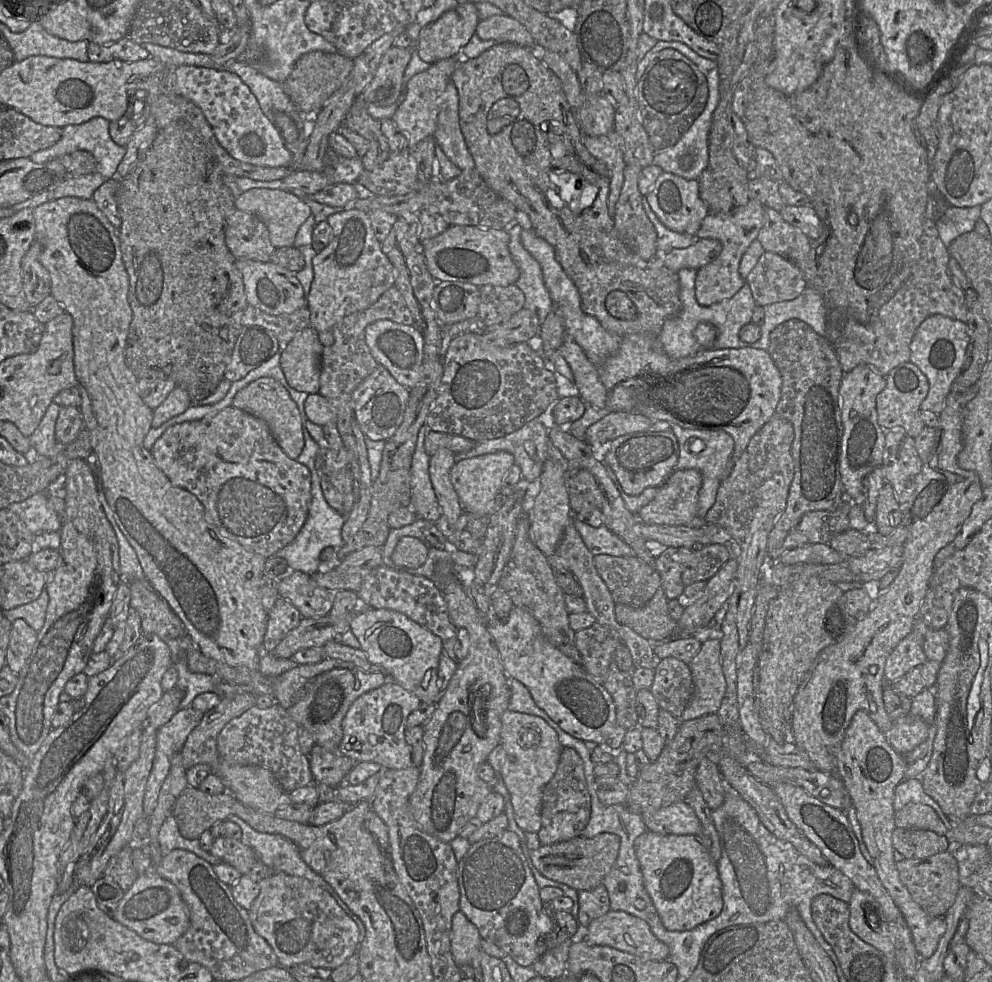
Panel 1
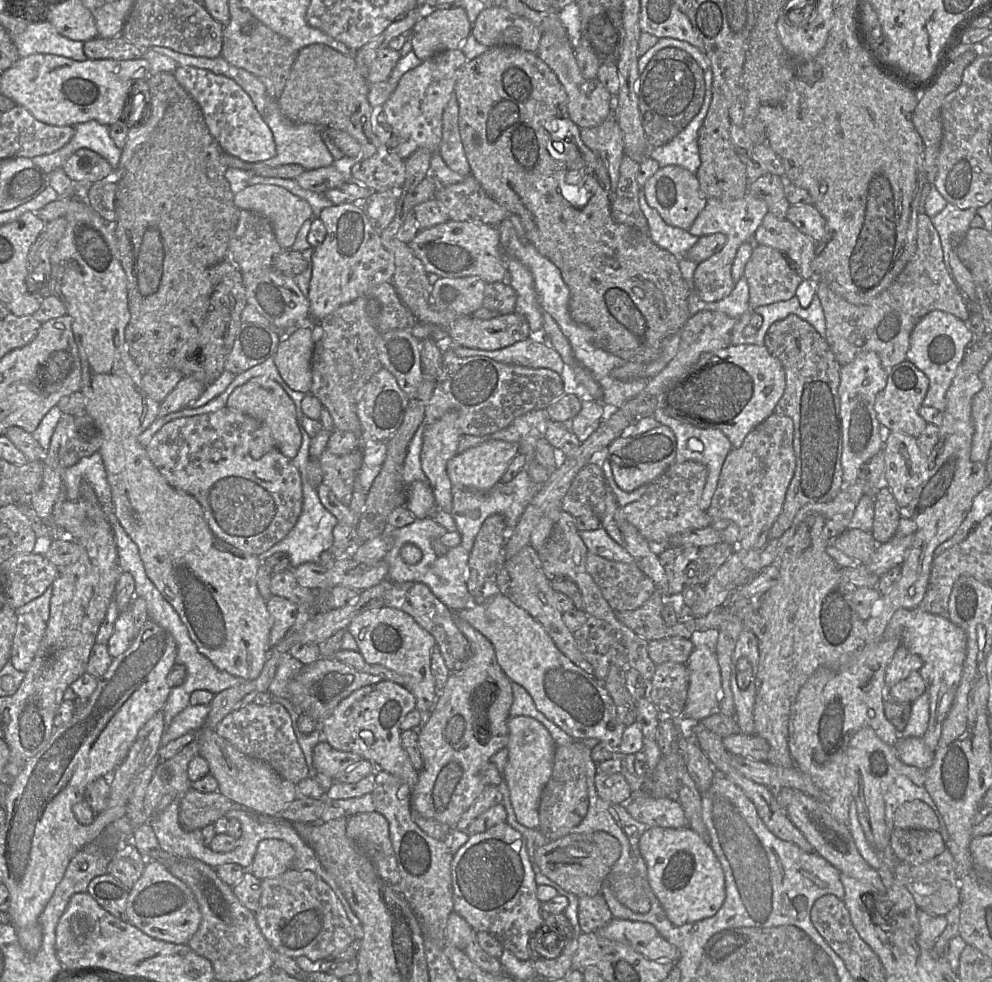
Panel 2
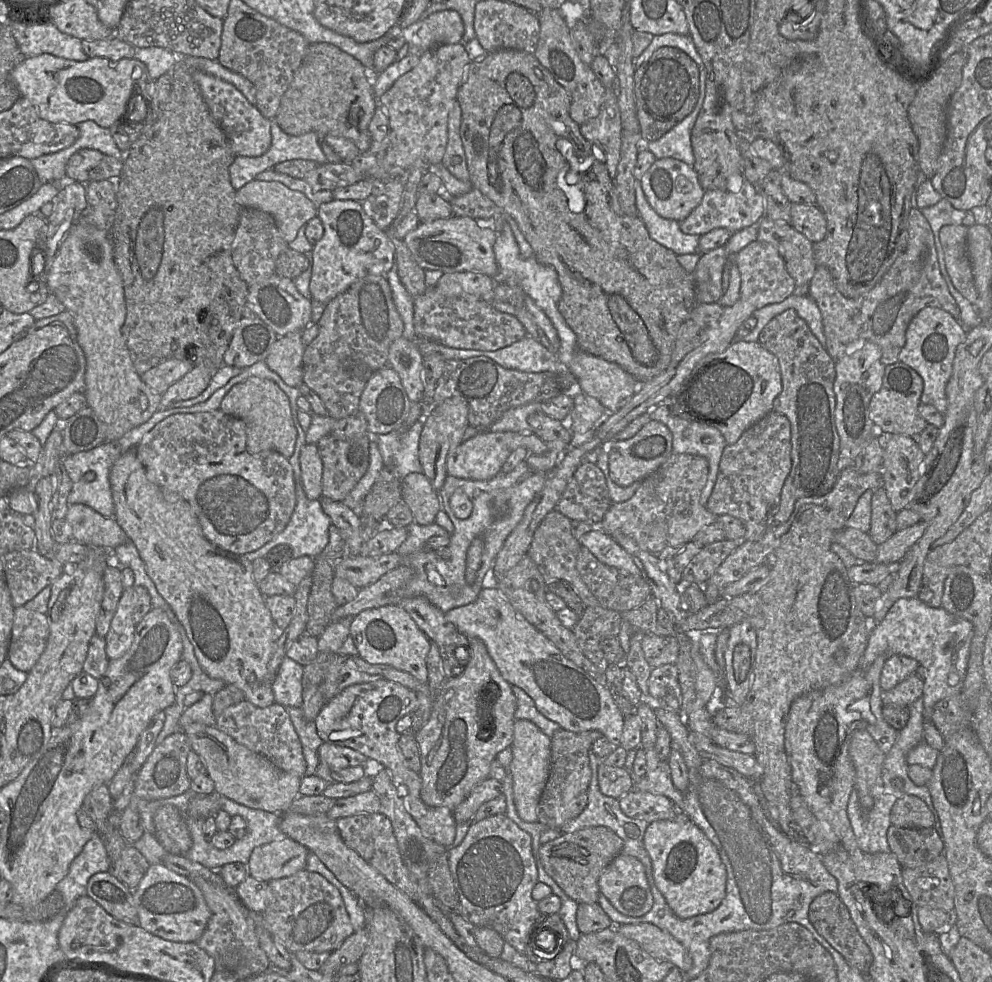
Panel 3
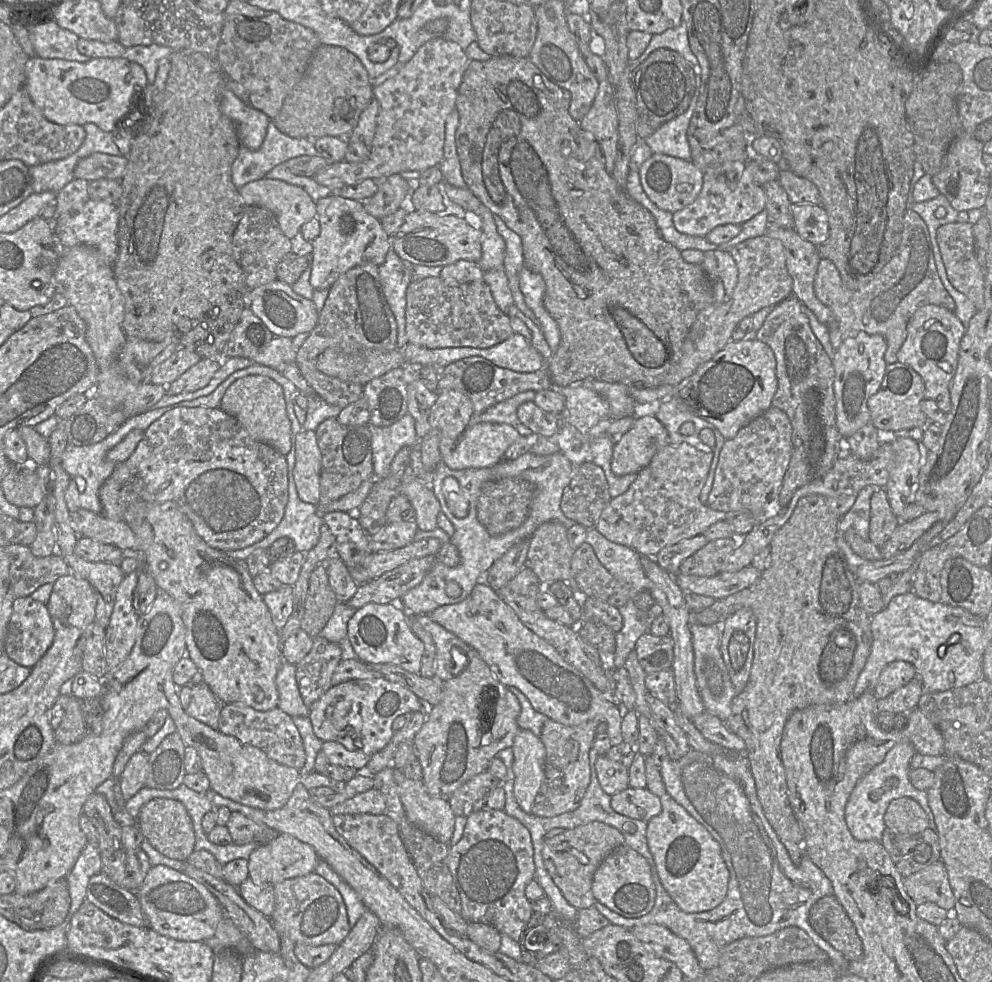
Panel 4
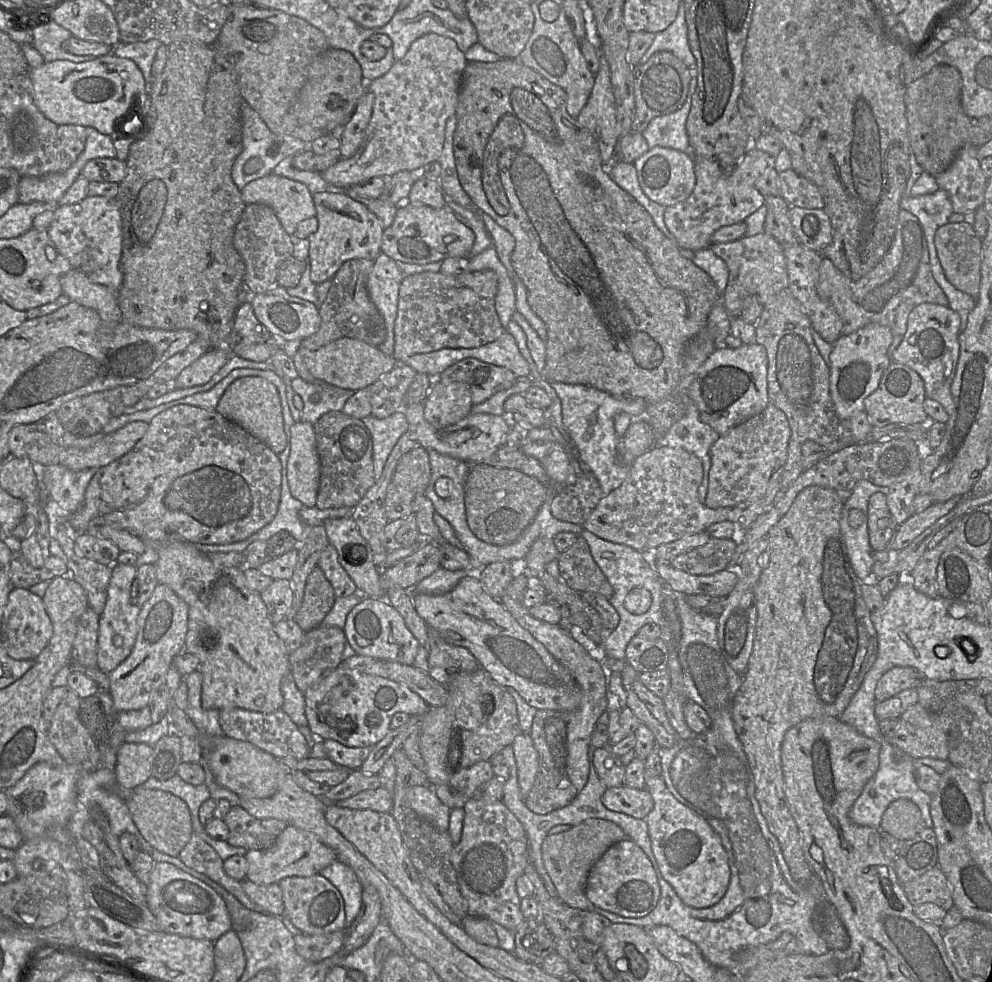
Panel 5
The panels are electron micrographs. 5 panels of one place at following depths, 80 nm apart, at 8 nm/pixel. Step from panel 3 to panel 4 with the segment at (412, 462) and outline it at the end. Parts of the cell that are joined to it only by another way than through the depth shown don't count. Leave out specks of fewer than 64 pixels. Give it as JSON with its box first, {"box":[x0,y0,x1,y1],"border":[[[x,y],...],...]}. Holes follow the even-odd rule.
{"box":[368,414,418,479],"border":[[[410,414],[390,426],[379,427],[371,423],[368,429],[372,437],[373,475],[377,479],[386,478],[397,452],[403,447],[418,447],[415,420]]]}

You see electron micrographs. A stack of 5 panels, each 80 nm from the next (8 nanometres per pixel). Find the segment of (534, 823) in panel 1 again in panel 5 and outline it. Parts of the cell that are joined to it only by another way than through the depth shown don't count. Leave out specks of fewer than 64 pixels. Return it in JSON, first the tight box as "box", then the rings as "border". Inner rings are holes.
{"box":[512,732,539,798],"border":[[[522,732],[517,735],[512,746],[517,765],[518,783],[521,794],[525,798],[533,787],[538,772],[539,755],[530,733]]]}

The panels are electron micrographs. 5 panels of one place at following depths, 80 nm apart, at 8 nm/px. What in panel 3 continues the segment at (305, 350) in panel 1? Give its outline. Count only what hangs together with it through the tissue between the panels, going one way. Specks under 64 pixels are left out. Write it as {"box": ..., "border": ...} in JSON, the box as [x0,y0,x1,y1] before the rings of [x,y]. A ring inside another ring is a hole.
{"box":[264,331,306,388],"border":[[[295,331],[278,337],[264,360],[287,385],[296,388],[303,383],[303,354],[306,345],[301,336],[302,331]]]}

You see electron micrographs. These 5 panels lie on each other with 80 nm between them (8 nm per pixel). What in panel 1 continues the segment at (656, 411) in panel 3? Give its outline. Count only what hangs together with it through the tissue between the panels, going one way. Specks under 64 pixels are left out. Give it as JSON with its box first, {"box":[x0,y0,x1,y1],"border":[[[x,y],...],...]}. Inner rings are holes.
{"box":[671,423,734,518],"border":[[[671,423],[671,429],[679,443],[676,469],[696,469],[702,475],[702,485],[698,497],[698,516],[705,518],[715,503],[721,475],[734,451],[734,440],[722,430],[695,430],[676,423]]]}

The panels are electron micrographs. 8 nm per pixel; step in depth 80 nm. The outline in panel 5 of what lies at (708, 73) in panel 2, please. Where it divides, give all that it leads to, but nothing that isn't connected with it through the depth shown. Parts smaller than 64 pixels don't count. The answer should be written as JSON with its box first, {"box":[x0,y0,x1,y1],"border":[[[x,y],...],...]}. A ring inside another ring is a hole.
{"box":[642,73,697,154],"border":[[[693,73],[688,95],[683,106],[673,113],[654,118],[648,124],[642,134],[650,148],[661,146],[692,154],[686,123],[696,86],[697,77]]]}

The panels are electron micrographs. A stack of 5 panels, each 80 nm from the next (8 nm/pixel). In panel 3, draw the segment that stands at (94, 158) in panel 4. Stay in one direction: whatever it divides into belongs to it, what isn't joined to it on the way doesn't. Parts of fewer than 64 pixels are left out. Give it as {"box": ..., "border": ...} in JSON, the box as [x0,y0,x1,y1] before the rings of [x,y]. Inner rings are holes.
{"box":[66,149,123,184],"border":[[[81,149],[74,153],[66,164],[66,178],[83,184],[117,179],[123,160],[105,155],[97,150]]]}

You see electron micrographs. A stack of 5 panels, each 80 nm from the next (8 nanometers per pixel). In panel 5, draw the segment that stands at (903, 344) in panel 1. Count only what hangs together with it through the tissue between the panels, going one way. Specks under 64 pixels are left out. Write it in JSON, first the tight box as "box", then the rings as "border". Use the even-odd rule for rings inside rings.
{"box":[817,209,948,361],"border":[[[900,209],[893,242],[883,259],[865,276],[853,280],[839,271],[833,262],[822,259],[819,266],[817,290],[822,299],[829,302],[838,313],[841,322],[841,336],[849,335],[870,324],[887,326],[892,333],[888,349],[891,361],[896,348],[907,331],[911,311],[923,303],[948,306],[944,291],[936,282],[930,262],[927,240],[919,219],[911,212]]]}

